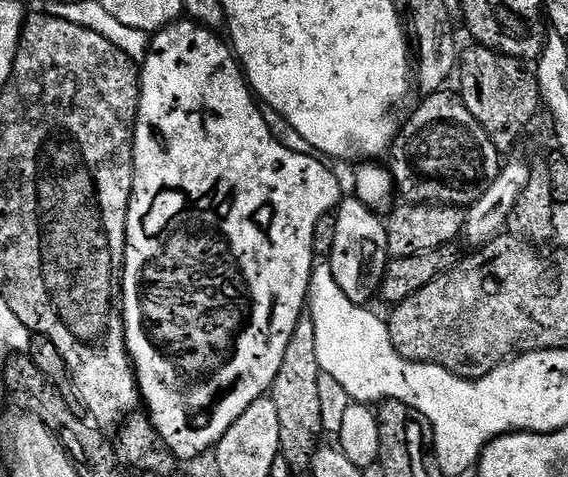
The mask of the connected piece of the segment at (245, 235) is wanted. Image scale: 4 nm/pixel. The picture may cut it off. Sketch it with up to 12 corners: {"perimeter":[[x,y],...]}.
{"perimeter":[[230,43],[139,66],[125,344],[181,460],[272,389],[317,221]]}

